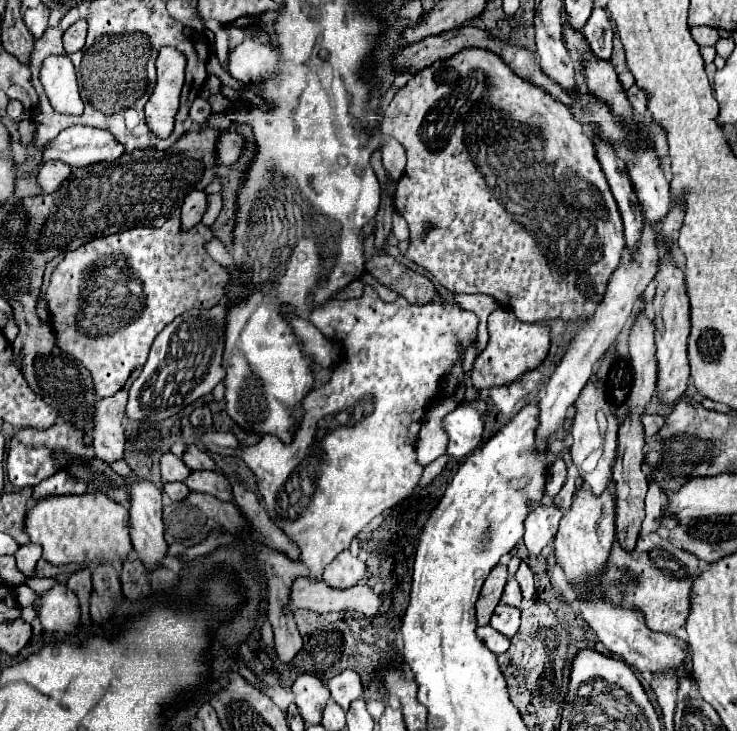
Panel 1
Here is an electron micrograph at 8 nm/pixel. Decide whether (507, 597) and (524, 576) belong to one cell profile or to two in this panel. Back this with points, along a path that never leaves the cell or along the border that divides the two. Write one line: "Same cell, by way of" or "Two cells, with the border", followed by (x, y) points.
Two cells, with the border (514, 578), (516, 578), (519, 581), (524, 601)

